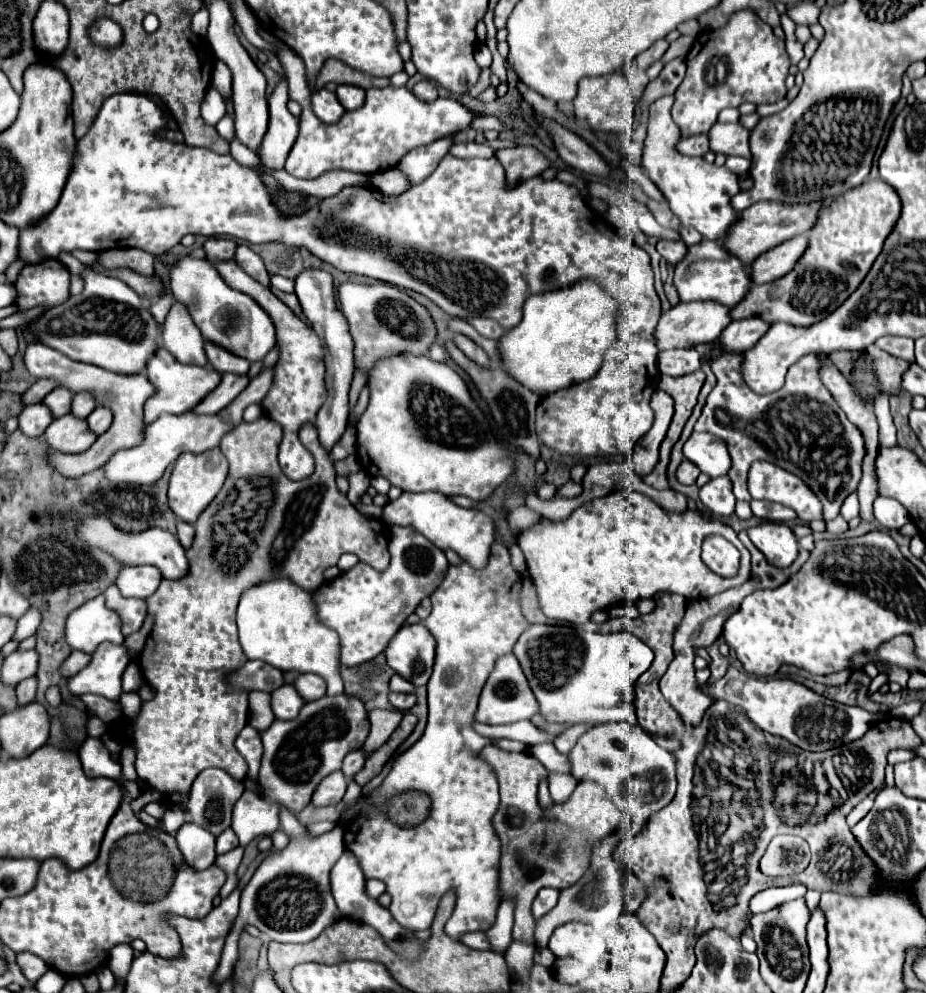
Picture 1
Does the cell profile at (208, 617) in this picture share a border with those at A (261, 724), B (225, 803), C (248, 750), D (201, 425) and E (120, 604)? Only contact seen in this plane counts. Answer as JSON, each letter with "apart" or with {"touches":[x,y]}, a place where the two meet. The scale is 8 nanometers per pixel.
{"A":{"touches":[247,708]},"B":{"touches":[214,767]},"C":{"touches":[238,750]},"D":{"touches":[223,435]},"E":{"touches":[145,606]}}

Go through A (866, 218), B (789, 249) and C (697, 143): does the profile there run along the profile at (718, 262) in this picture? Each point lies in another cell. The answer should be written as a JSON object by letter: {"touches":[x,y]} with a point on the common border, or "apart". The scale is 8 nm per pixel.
{"A":{"touches":[742,298]},"B":{"touches":[749,275]},"C":"apart"}

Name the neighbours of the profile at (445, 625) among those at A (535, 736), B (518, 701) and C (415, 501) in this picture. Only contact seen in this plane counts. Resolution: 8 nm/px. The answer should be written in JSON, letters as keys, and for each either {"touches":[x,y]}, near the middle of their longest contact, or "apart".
{"A":{"touches":[479,733]},"B":{"touches":[485,681]},"C":{"touches":[485,565]}}

